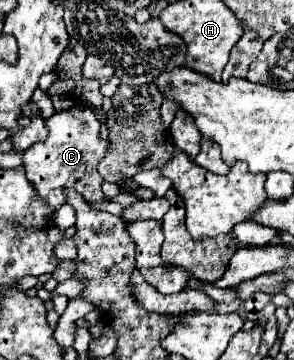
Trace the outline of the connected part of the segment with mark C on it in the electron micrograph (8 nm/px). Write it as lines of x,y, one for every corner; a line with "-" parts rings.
73,106
69,110
55,112
49,120
45,120
45,126
49,128
47,140
33,144
23,154
27,178
37,194
53,210
59,210
63,204
67,204
67,196
63,190
75,190
87,202
107,202
109,198
101,190
103,178
97,172
97,164
109,152
109,140
103,140
99,136
101,124
95,118
95,112
85,106

